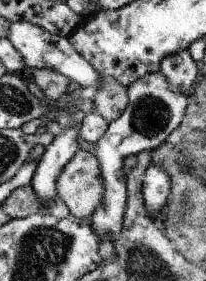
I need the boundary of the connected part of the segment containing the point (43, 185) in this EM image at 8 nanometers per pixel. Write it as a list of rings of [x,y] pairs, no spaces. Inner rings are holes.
[[[66,127],[62,134],[56,135],[53,143],[45,148],[46,151],[30,184],[43,201],[43,205],[50,199],[58,198],[55,186],[62,169],[65,169],[81,149],[78,137],[78,127]]]

